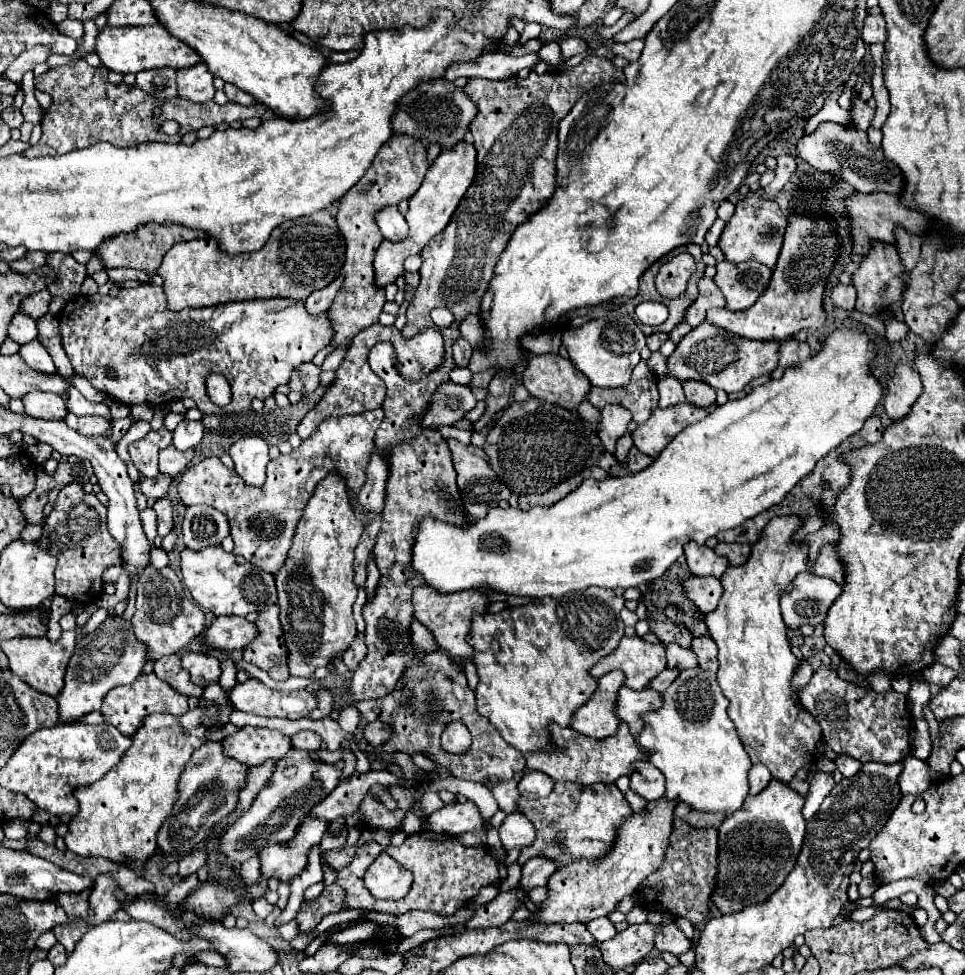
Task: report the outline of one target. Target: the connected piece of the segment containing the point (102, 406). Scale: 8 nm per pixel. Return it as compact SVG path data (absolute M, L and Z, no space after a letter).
M76 389L70 391L70 397L68 397L66 405L68 405L70 413L76 413L76 415L102 415L106 421L112 421L110 407L106 403L90 403Z

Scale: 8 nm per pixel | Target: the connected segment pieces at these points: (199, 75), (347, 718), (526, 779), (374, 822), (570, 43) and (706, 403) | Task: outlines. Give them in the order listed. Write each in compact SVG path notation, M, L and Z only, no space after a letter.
M198 63L194 67L186 67L178 71L178 95L182 99L194 101L194 103L206 103L214 99L214 85L212 85L212 73L208 71L206 63Z
M354 704L348 705L340 711L339 725L346 732L354 733L359 728L360 713Z
M526 771L518 783L520 795L526 799L538 799L538 797L548 797L550 791L554 789L552 777L548 777L542 771Z
M370 793L362 799L360 813L366 825L370 821L370 827L380 827L380 829L402 829L402 821L406 815L406 811L402 809L390 813L382 803L374 803L374 799L370 799Z
M566 39L562 45L562 55L564 57L572 57L572 55L578 55L578 53L584 53L588 49L588 43L582 41L582 39Z
M682 383L684 387L684 395L686 395L686 401L692 403L694 407L700 407L700 409L710 409L712 405L716 405L716 391L706 385L706 383Z

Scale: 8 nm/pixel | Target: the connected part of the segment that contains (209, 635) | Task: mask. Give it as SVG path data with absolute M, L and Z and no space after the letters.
M216 617L212 621L212 625L206 629L202 639L204 639L206 647L210 647L210 649L230 653L236 649L244 649L254 637L256 637L256 627L254 627L254 623L248 623L244 617Z

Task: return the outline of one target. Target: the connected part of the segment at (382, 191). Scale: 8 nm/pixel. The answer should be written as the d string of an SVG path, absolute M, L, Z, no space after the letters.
M394 135L380 147L380 151L374 157L366 175L342 197L342 205L336 215L336 221L344 235L344 241L346 241L346 261L342 267L344 285L338 291L332 307L328 309L328 319L330 319L332 331L334 331L330 345L334 345L336 349L348 347L358 331L378 323L378 315L382 313L382 305L386 303L384 291L378 291L374 287L372 259L374 259L374 251L378 249L380 241L384 239L374 223L376 211L382 207L388 207L388 205L398 205L400 199L414 195L414 191L418 191L426 171L428 171L426 149L414 137Z

